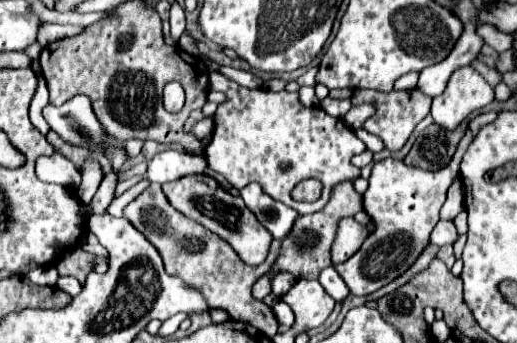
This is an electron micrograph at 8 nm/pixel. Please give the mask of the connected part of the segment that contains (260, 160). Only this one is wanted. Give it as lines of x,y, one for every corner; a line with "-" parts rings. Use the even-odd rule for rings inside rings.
211,73
209,87
211,91
223,91
227,103
221,103
215,113
215,131
205,149
205,159
207,165
215,173
221,173
235,189
259,183
273,199
293,207
299,215
309,215
327,205
335,185
359,177
359,169
351,165
351,157
363,153
365,145
343,119
335,119
319,107
303,107
297,93
285,89
279,93
247,89
221,73
-
309,177
325,185
325,197
315,203
293,201
291,189

